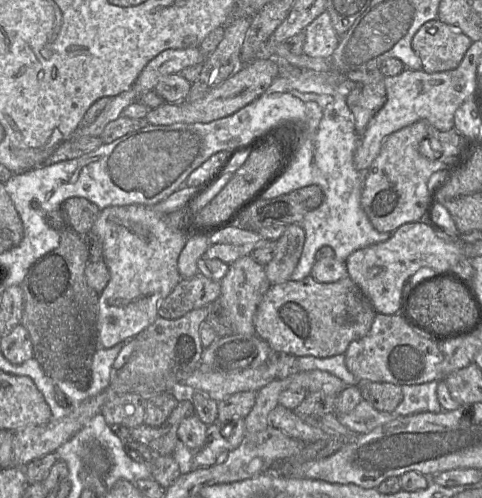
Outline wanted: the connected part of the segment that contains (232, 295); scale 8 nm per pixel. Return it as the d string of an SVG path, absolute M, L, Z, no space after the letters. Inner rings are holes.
M249 255L244 256L229 265L229 270L220 281L220 296L218 301L223 306L230 319L233 334L254 335L254 317L263 296L271 287L265 268L256 263Z

